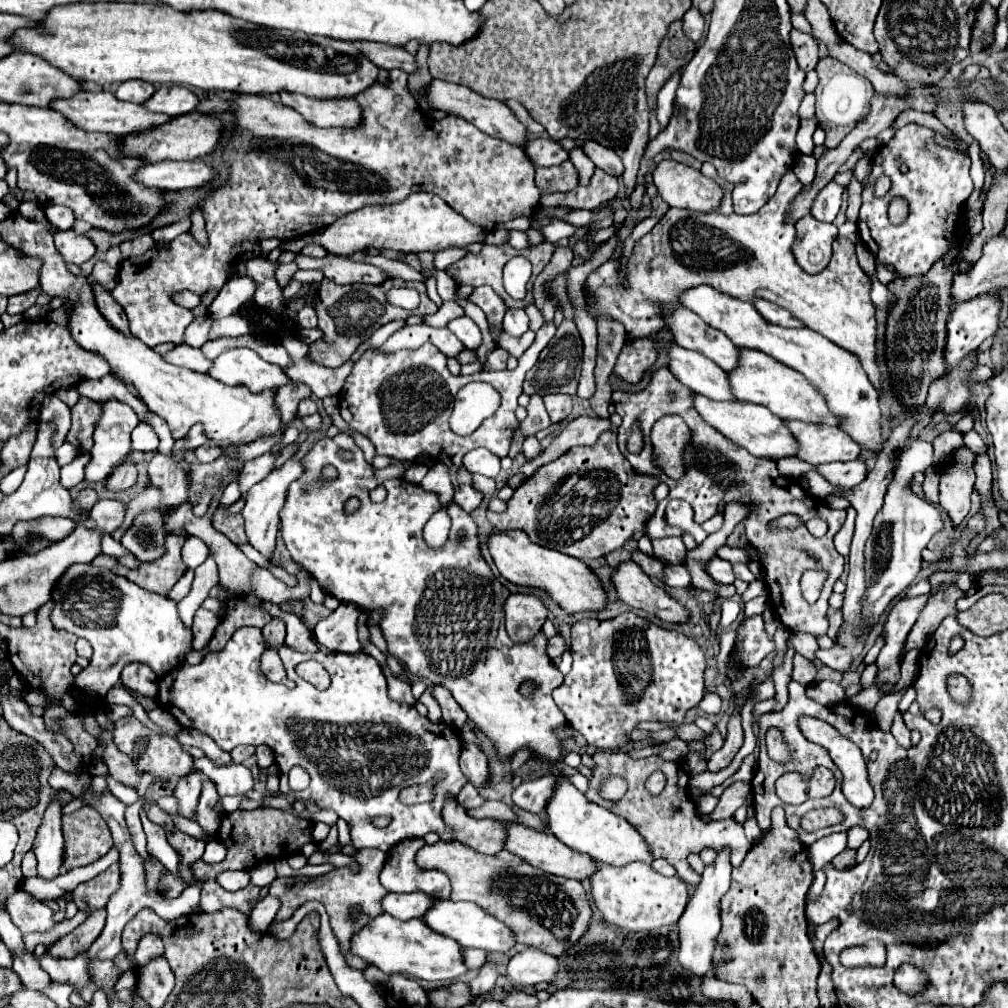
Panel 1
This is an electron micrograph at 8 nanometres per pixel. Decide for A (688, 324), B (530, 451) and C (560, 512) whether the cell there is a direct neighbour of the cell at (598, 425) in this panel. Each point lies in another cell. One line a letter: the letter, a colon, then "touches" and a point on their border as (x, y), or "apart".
A: apart
B: touches (535, 457)
C: touches (568, 450)

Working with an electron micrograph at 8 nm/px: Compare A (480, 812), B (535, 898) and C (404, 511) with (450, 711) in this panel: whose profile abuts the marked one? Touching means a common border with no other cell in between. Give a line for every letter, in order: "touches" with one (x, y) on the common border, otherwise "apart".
A: apart
B: apart
C: touches (453, 698)

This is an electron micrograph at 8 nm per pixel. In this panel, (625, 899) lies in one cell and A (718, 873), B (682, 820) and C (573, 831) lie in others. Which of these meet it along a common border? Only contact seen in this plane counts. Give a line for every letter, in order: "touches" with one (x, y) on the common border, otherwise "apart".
A: touches (684, 910)
B: touches (681, 878)
C: touches (626, 864)

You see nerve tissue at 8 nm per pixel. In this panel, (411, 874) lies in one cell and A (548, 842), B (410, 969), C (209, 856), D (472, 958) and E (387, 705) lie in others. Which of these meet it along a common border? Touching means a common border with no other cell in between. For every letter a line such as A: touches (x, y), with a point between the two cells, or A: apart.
A: apart
B: apart
C: apart
D: apart
E: touches (403, 840)

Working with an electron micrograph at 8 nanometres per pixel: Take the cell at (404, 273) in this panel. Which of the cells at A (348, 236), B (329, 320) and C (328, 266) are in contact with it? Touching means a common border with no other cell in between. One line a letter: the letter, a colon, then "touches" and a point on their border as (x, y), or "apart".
A: touches (356, 251)
B: touches (407, 280)
C: touches (370, 263)

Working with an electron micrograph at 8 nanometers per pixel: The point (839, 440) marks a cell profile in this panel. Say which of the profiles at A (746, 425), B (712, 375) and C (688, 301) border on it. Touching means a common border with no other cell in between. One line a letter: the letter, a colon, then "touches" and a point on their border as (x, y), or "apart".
A: touches (794, 437)
B: apart
C: touches (850, 437)

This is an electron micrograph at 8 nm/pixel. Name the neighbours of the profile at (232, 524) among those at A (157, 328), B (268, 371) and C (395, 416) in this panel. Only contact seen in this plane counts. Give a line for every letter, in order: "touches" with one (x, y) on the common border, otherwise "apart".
A: apart
B: apart
C: apart

